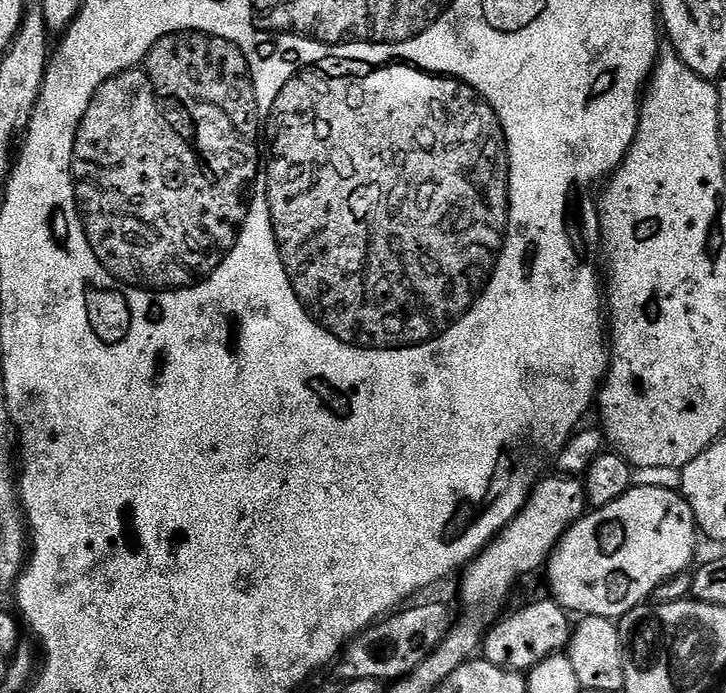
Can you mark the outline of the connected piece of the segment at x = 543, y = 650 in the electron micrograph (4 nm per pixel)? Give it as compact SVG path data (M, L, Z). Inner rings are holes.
M545 598L532 602L504 619L501 617L487 629L480 647L483 659L499 668L529 672L538 662L567 647L574 627L573 621L568 620L571 620L569 613L555 600Z

